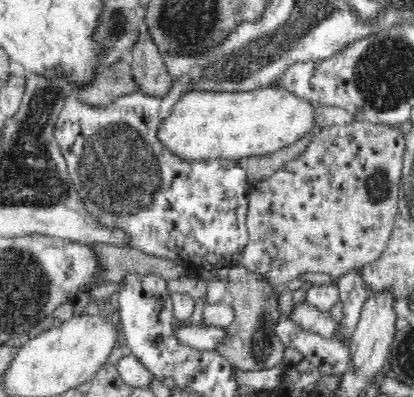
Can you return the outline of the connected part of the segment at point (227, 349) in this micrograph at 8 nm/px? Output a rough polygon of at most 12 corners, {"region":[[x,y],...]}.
{"region":[[239,266],[227,279],[234,319],[215,350],[235,372],[283,364],[273,285]]}

